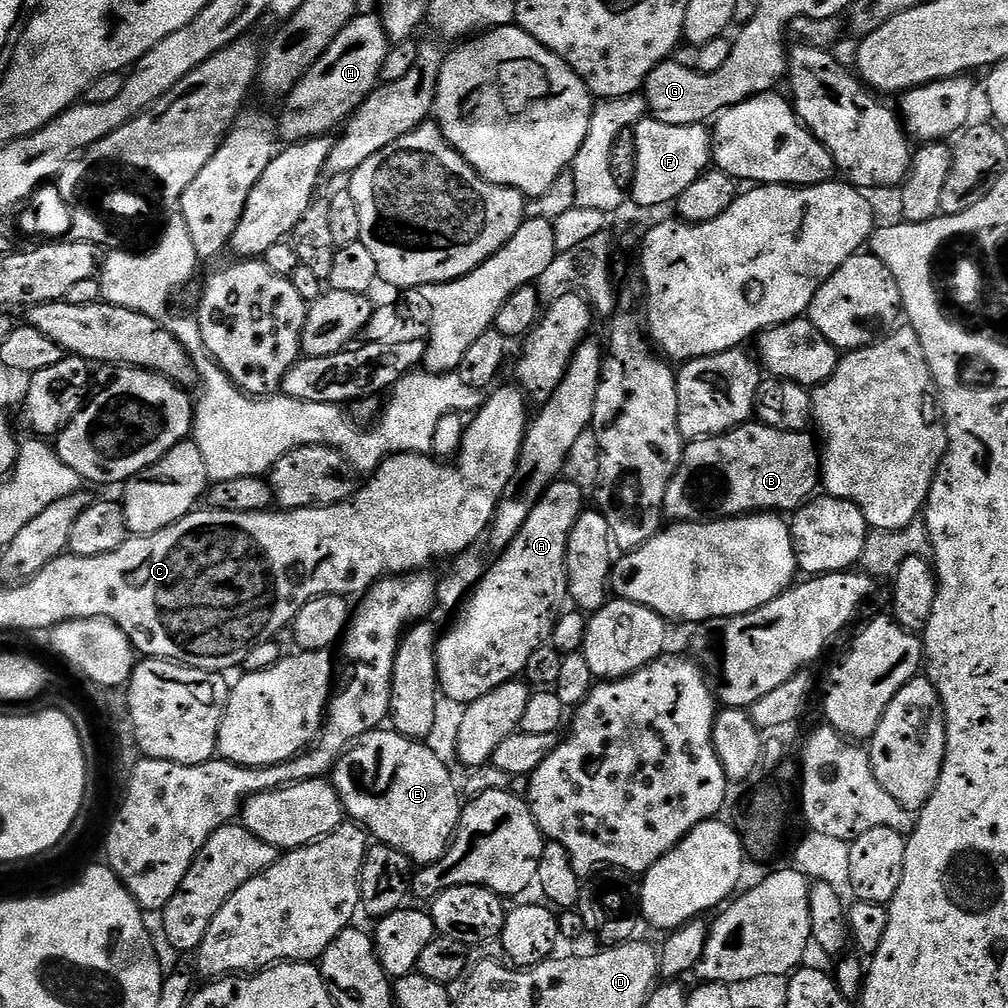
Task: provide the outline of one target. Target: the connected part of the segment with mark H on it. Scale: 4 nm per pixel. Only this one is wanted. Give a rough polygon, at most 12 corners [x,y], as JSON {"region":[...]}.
{"region":[[353,18],[288,93],[279,139],[339,129],[381,83],[389,47]]}

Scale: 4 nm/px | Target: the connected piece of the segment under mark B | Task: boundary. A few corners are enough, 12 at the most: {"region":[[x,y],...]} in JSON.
{"region":[[807,431],[691,441],[663,515],[795,513],[822,484]]}

